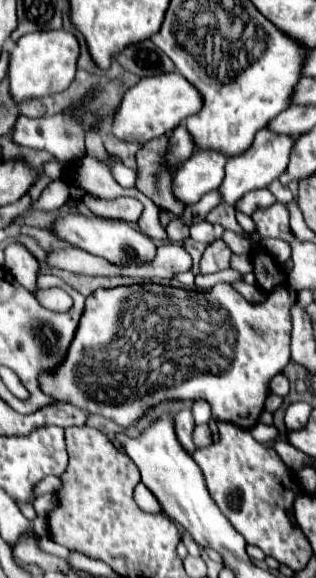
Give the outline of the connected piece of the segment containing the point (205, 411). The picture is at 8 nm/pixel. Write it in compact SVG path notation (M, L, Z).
M196 401L192 413L194 413L194 421L196 423L204 423L204 425L210 423L212 413L210 413L210 405L206 405L206 401Z

